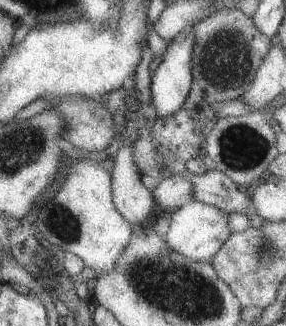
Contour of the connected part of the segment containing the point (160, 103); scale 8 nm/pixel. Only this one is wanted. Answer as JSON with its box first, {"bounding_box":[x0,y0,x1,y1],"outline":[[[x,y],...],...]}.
{"bounding_box":[151,31,194,118],"outline":[[[194,31],[179,34],[166,47],[162,62],[151,77],[151,103],[159,118],[171,118],[185,103],[189,95],[192,74]]]}

